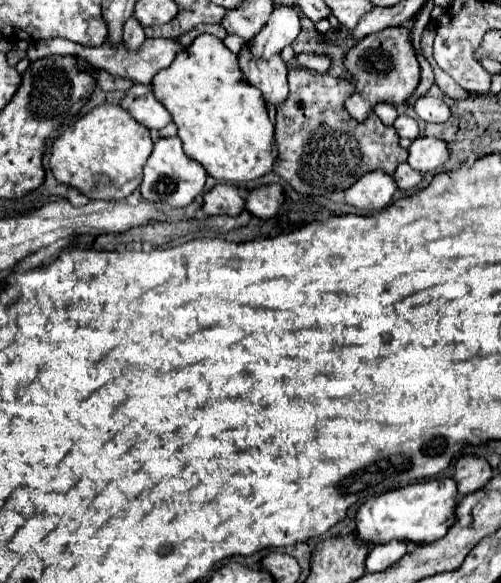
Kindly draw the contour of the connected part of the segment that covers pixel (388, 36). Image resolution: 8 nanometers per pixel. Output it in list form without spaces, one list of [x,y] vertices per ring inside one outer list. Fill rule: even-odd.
[[[404,26],[386,28],[378,34],[362,38],[356,46],[348,50],[344,66],[350,82],[354,84],[354,94],[344,102],[344,108],[358,122],[364,122],[378,104],[392,104],[396,108],[402,106],[416,90],[420,80],[420,66],[416,60],[416,52],[410,44],[408,28]]]

